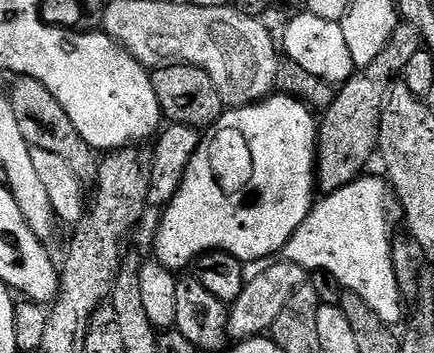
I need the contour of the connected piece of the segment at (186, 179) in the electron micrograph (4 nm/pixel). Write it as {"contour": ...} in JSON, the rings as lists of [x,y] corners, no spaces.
{"contour":[[[270,95],[263,101],[257,102],[256,105],[239,105],[236,107],[226,108],[218,119],[216,127],[210,128],[204,134],[199,143],[199,147],[195,151],[195,155],[191,155],[191,163],[187,167],[187,171],[183,175],[183,183],[181,190],[169,200],[169,204],[164,206],[161,217],[161,226],[157,229],[157,253],[156,260],[161,262],[163,267],[167,267],[172,271],[185,271],[185,269],[194,264],[198,257],[205,253],[220,251],[230,253],[242,263],[250,263],[249,261],[261,261],[272,258],[274,255],[280,254],[284,250],[285,244],[291,239],[291,235],[295,235],[295,231],[303,223],[303,219],[307,219],[309,210],[315,204],[315,162],[317,159],[317,130],[319,128],[318,118],[315,116],[314,110],[308,105],[304,105],[302,101],[296,97],[288,95]]]}

